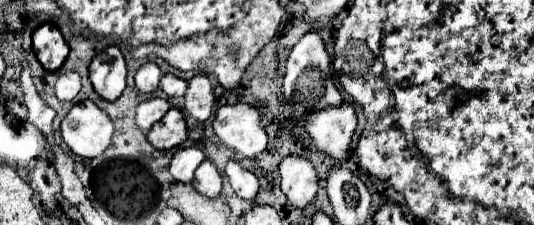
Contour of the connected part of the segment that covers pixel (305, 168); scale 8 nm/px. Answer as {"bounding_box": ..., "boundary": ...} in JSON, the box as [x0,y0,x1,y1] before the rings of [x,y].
{"bounding_box":[280,156,318,208],"boundary":[[[286,156],[280,162],[282,192],[296,208],[306,208],[318,190],[318,174],[314,166],[300,156]]]}

